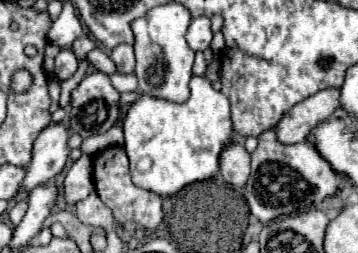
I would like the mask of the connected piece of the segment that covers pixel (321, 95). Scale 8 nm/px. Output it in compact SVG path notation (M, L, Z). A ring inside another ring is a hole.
M328 88L324 92L318 92L310 96L308 100L302 100L300 104L294 104L274 126L276 138L282 144L298 144L308 138L308 132L320 124L320 120L328 120L332 112L340 106L338 104L340 90Z

